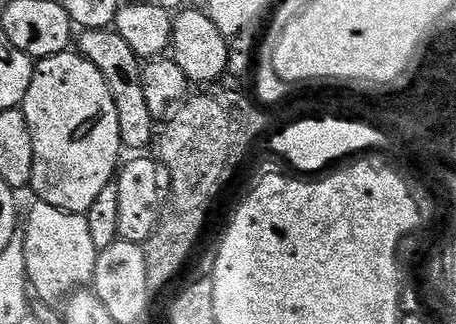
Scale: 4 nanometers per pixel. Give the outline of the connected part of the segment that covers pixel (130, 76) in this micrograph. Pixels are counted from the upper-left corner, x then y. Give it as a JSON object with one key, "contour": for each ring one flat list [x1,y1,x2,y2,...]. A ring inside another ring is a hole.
{"contour":[[116,28,87,29,80,34,76,42,76,52,87,58,107,79,107,87,111,91,111,99,115,99,115,111,119,115,119,135,122,146,129,151,145,151,149,144,155,141,155,122,151,110,147,107,147,99,143,95,143,79,141,71,143,68,142,58,131,51,127,39,119,35],[81,37,81,42,80,41],[78,44,78,45,77,45]]}

